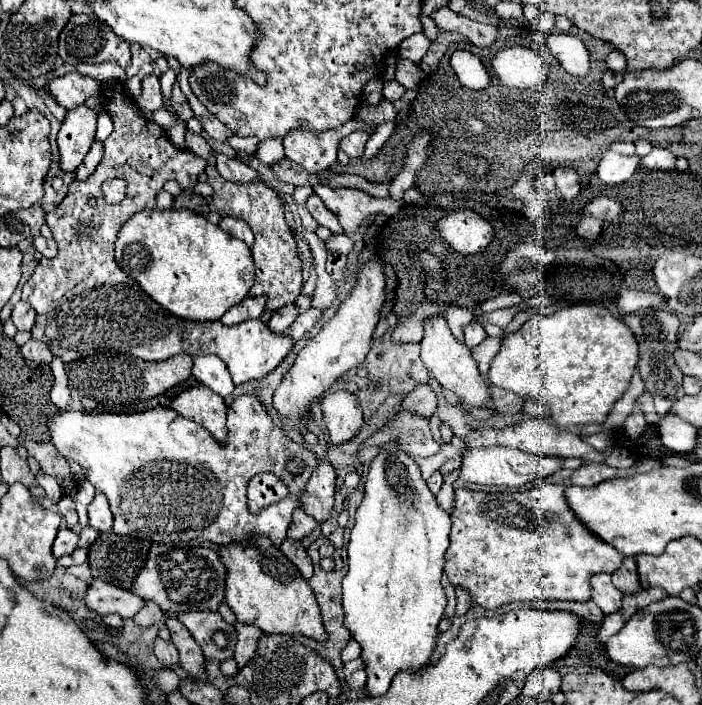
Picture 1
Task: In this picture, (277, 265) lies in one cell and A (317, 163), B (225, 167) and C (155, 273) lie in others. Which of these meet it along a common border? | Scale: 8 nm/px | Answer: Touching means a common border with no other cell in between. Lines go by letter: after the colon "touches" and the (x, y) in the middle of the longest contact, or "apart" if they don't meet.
A: apart
B: touches (232, 180)
C: touches (254, 271)

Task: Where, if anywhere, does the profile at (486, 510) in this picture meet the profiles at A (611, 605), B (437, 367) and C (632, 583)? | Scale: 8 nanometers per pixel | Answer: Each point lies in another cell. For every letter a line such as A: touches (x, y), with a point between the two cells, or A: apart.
A: touches (590, 580)
B: apart
C: touches (618, 566)

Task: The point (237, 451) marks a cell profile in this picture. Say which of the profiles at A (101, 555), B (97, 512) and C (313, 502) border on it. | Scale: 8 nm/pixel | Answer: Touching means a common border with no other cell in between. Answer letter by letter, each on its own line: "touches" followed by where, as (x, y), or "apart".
A: touches (131, 535)
B: touches (109, 507)
C: touches (307, 482)

